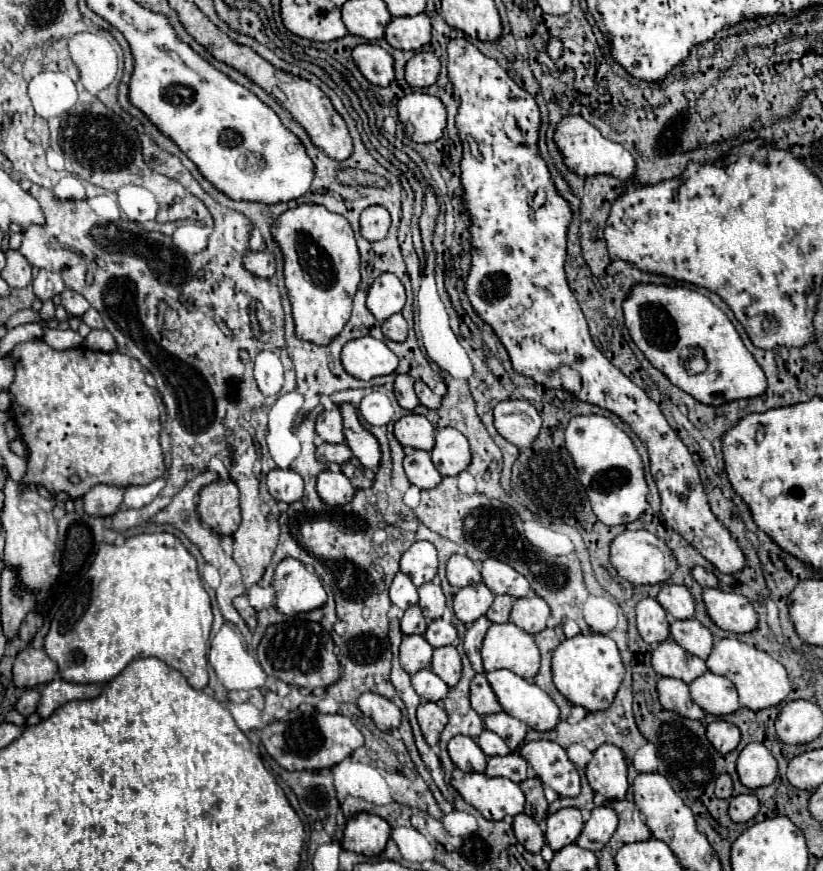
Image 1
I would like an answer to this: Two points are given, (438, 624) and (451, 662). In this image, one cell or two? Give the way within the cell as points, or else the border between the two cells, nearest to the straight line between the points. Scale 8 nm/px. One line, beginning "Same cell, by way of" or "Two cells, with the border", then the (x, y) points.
Two cells, with the border (434, 649), (446, 647), (447, 645), (456, 645)

